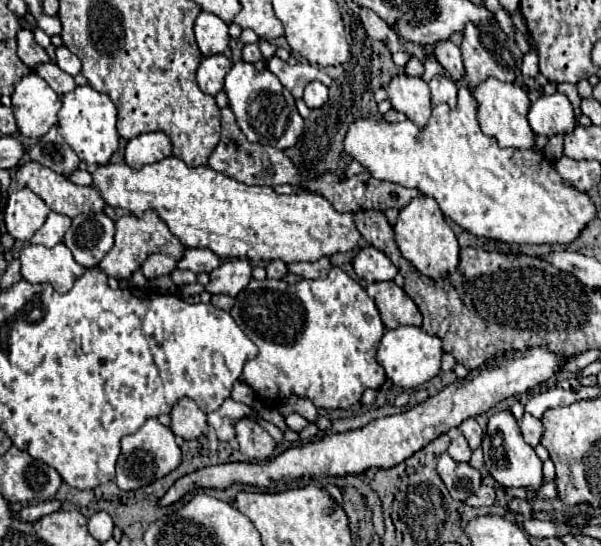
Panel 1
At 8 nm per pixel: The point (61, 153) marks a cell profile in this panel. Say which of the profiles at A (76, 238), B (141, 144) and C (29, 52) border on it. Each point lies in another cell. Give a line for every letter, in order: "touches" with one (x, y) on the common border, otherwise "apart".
A: apart
B: apart
C: apart

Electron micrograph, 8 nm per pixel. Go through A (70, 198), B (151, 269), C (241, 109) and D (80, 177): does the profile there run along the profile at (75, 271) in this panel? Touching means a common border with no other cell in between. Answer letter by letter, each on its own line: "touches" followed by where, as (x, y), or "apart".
A: apart
B: apart
C: apart
D: apart

